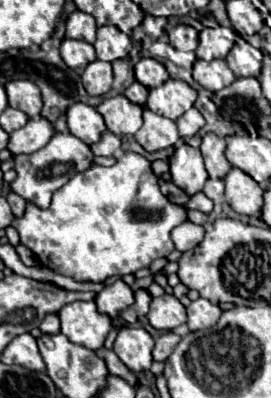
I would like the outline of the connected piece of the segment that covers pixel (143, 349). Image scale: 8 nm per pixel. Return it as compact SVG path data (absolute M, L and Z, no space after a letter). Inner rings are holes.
M124 326L118 330L118 336L114 340L116 356L132 372L144 372L150 368L152 348L154 348L154 338L144 328Z

